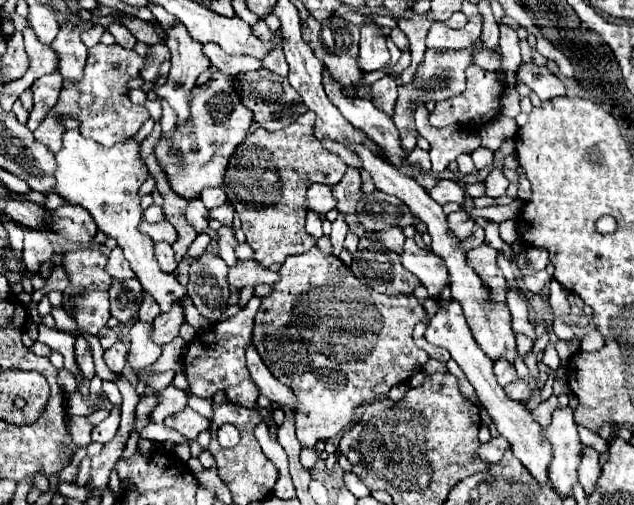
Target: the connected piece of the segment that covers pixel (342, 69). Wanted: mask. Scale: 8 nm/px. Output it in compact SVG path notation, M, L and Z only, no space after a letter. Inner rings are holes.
M307 18L303 22L303 38L313 48L313 54L327 66L329 74L339 80L349 92L355 92L353 82L361 80L361 70L357 68L357 54L359 54L359 28L351 22L345 22L343 18L329 18L323 22L317 22L315 18Z

